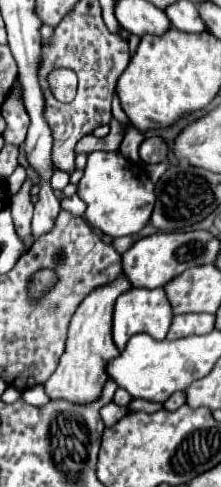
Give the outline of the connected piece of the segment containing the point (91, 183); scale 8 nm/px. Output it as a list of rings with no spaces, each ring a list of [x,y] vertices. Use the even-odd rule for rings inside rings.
[[[91,152],[87,156],[87,166],[83,178],[79,180],[77,194],[87,204],[85,220],[91,224],[93,230],[117,236],[129,236],[141,232],[153,212],[155,205],[154,185],[147,177],[148,174],[131,164],[121,152]]]

